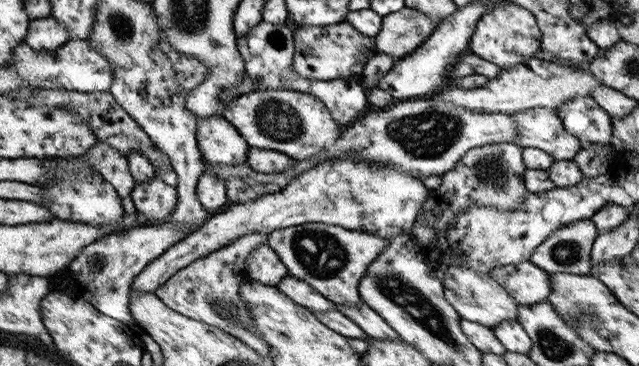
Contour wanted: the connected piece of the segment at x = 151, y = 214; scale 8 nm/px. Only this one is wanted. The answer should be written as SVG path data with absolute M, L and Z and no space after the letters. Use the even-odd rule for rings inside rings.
M159 177L135 183L131 201L136 211L143 216L144 226L159 226L169 221L177 202L175 187L165 184Z

